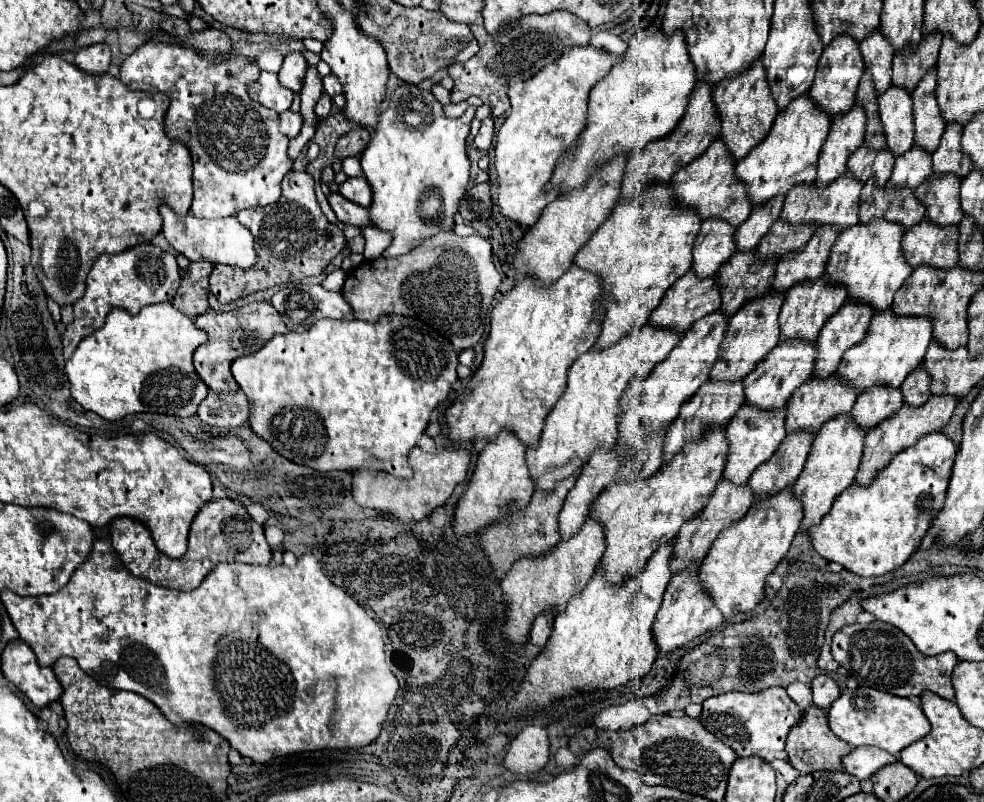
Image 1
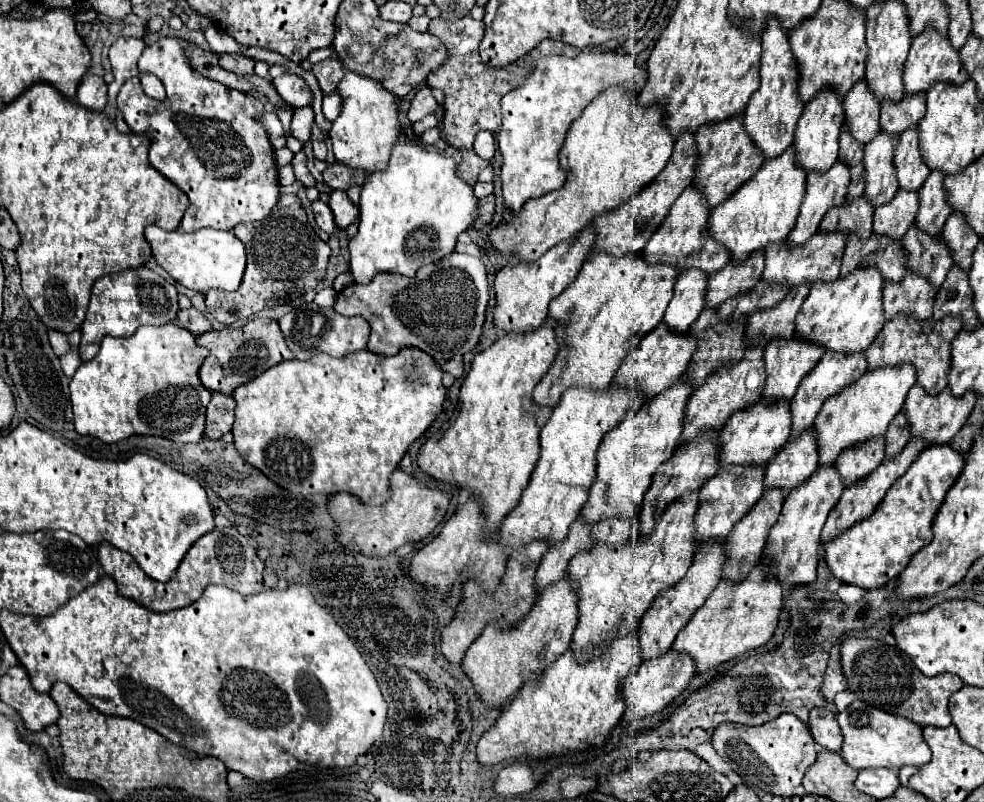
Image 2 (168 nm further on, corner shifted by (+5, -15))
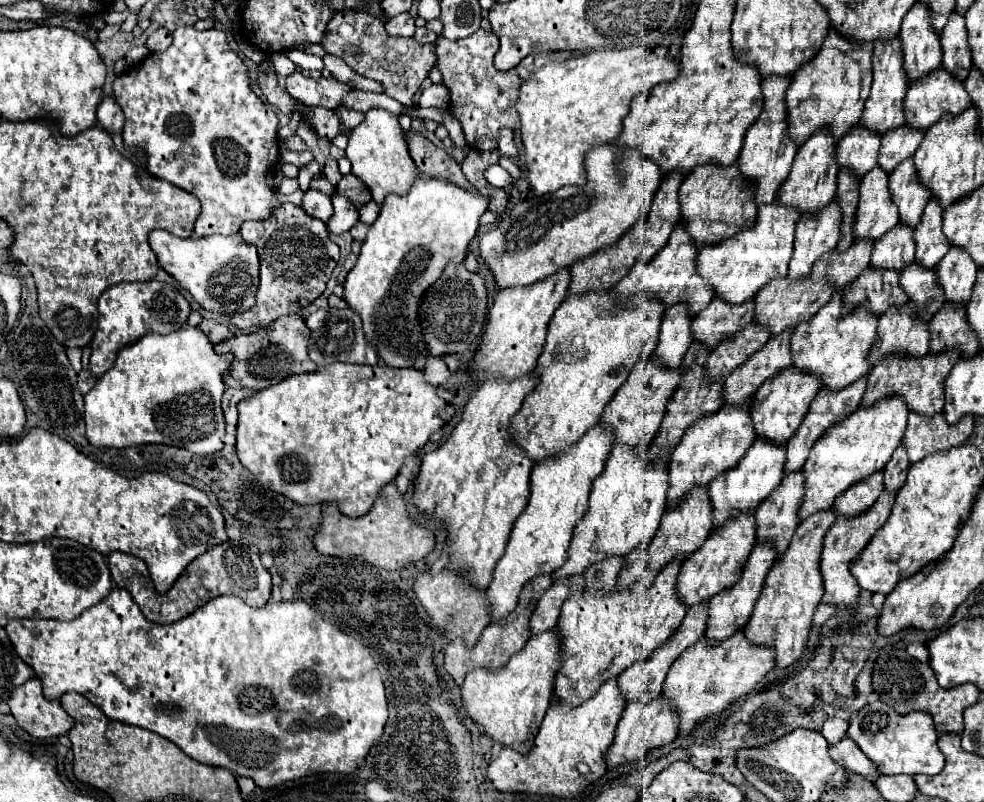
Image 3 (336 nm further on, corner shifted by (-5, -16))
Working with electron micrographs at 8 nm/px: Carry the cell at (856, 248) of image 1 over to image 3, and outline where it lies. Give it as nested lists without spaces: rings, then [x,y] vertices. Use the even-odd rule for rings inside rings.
[[[832,296],[832,300],[820,308],[820,312],[808,320],[808,324],[800,324],[790,338],[792,350],[792,366],[802,374],[812,374],[820,380],[820,388],[828,388],[838,392],[858,378],[866,376],[868,364],[868,348],[872,348],[872,340],[876,338],[876,316],[868,316],[864,308],[856,312],[846,312],[842,308],[842,296]]]

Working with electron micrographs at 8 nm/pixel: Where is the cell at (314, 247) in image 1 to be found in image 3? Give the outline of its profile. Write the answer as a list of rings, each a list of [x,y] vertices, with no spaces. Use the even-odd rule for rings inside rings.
[[[280,204],[270,218],[260,222],[244,222],[240,234],[246,242],[258,248],[260,256],[260,288],[256,294],[256,306],[234,314],[234,326],[266,328],[270,322],[286,314],[298,314],[300,302],[310,304],[326,290],[328,278],[338,262],[338,246],[330,242],[326,224],[304,212],[296,204]]]

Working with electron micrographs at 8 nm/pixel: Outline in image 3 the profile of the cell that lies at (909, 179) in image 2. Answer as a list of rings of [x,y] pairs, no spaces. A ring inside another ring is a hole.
[[[908,158],[892,176],[888,178],[888,188],[892,194],[892,202],[898,208],[900,224],[908,228],[916,228],[920,224],[924,206],[928,204],[928,192],[916,184],[916,174],[912,172],[912,158]]]

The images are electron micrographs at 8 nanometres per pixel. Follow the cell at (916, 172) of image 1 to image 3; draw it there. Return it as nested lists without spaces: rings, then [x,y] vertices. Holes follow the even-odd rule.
[[[896,226],[888,236],[884,236],[884,240],[876,240],[870,266],[900,272],[914,262],[914,248],[912,232],[904,232],[904,228]]]

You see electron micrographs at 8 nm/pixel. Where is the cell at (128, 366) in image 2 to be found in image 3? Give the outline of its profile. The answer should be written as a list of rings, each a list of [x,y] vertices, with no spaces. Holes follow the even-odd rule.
[[[184,326],[180,332],[168,336],[146,334],[132,346],[118,352],[118,360],[108,374],[100,376],[94,388],[84,396],[86,404],[86,438],[98,448],[126,448],[142,444],[166,444],[184,448],[192,454],[204,454],[204,450],[220,450],[222,436],[226,434],[226,420],[220,408],[224,394],[222,374],[230,368],[232,354],[216,354],[214,346],[200,328]]]

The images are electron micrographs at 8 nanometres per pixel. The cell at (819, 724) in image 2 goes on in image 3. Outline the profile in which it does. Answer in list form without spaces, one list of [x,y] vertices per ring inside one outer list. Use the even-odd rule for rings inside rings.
[[[844,738],[840,740],[838,744],[830,746],[830,758],[842,766],[846,772],[852,772],[852,774],[860,774],[860,776],[866,776],[870,782],[876,782],[876,778],[880,776],[880,770],[878,766],[868,760],[860,748],[856,744],[852,744],[850,738]]]

